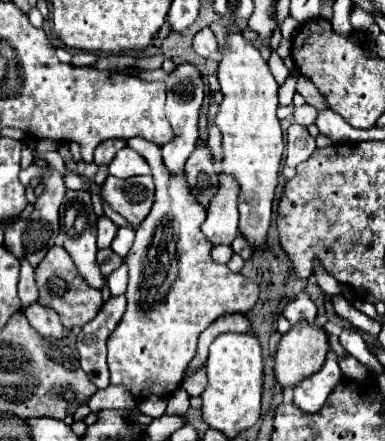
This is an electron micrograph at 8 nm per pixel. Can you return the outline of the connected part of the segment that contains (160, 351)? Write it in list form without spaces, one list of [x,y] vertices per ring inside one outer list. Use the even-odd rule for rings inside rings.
[[[133,137],[127,145],[151,167],[155,203],[147,219],[139,225],[125,259],[129,265],[127,311],[109,337],[107,365],[111,385],[123,385],[133,397],[143,399],[151,393],[167,395],[177,391],[185,379],[185,369],[195,357],[201,331],[223,315],[249,313],[259,299],[259,285],[241,273],[229,271],[227,265],[209,259],[211,243],[201,233],[205,207],[191,193],[185,171],[171,175],[157,143]]]

